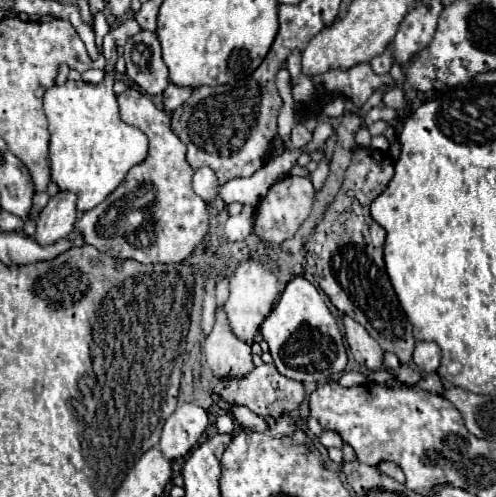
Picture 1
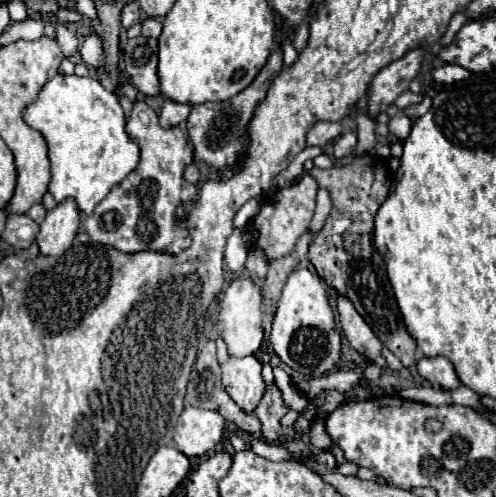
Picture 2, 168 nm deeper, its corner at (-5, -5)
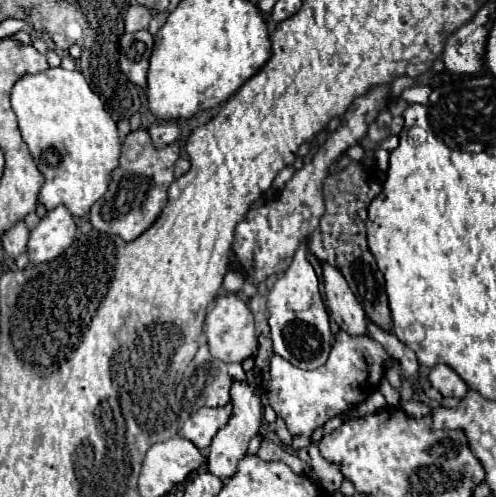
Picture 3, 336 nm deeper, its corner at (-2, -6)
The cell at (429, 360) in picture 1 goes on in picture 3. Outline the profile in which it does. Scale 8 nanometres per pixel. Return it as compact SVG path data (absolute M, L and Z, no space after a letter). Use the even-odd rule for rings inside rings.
M439 363L439 365L435 365L435 367L431 369L429 381L431 381L431 385L433 385L443 397L463 399L463 397L467 395L467 385L463 383L463 379L459 379L459 375L457 375L451 367L447 367L447 365L443 365L443 363Z

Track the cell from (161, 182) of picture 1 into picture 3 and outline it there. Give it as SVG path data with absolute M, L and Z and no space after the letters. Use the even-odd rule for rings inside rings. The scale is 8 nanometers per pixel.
M145 129L131 131L123 143L119 167L111 171L109 189L99 199L89 213L91 225L99 231L119 235L125 241L137 239L143 231L147 231L155 219L159 217L161 209L167 203L167 189L175 181L173 165L179 159L179 145L171 143L163 149L155 149L151 145L151 137Z

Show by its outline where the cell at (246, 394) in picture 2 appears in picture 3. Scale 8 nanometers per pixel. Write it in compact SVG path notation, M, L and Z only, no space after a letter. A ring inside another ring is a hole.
M233 381L231 387L231 401L233 401L233 413L227 421L225 427L221 427L217 431L217 435L213 437L213 443L209 447L209 455L207 455L207 469L213 475L219 475L219 479L229 479L231 475L235 475L237 471L237 463L239 459L243 459L247 455L247 447L253 435L257 435L259 425L261 425L261 399L257 397L257 393L253 391L253 387L249 387L247 383L239 383Z

